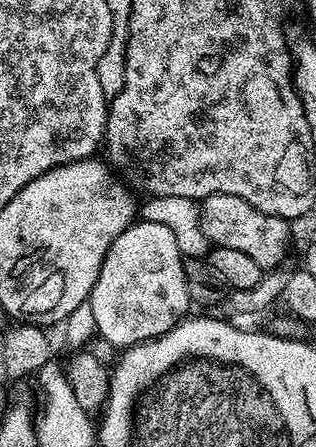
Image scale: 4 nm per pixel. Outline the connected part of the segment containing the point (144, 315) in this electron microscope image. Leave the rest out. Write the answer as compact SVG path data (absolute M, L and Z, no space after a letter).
M148 220L131 223L109 246L89 297L96 333L100 337L103 335L109 343L116 344L116 349L122 350L132 344L140 344L142 340L152 340L155 336L165 334L184 319L193 303L186 289L183 259L184 255L173 238L173 230Z

